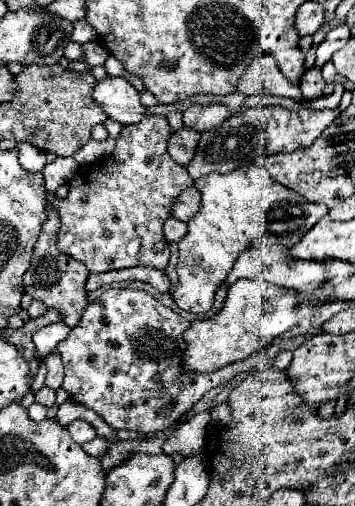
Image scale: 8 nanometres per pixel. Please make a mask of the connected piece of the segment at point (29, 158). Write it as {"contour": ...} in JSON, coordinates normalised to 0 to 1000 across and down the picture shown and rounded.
{"contour":[[[51,283],[45,291],[56,298],[56,326],[68,326],[68,334],[79,338],[118,338],[130,326],[130,302],[85,283]]]}

